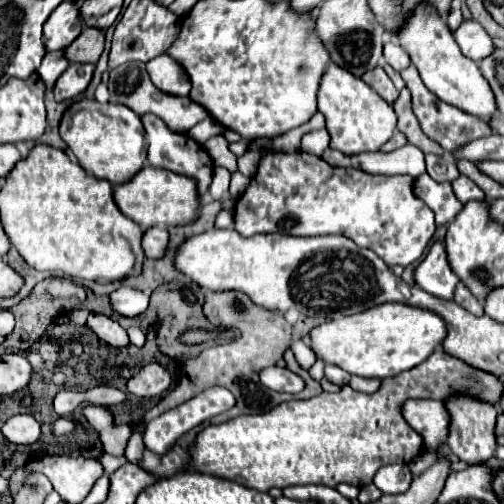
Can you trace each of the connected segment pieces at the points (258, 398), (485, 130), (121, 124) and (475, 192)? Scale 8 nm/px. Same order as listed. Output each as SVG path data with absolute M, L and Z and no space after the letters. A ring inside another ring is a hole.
M206 291L204 313L212 323L216 323L216 325L222 323L224 329L240 331L240 337L226 343L226 345L210 347L210 349L202 351L196 359L186 361L186 365L182 367L182 377L180 377L178 387L172 393L168 393L156 407L152 407L144 415L144 419L140 423L142 429L150 419L162 415L164 411L188 401L190 397L194 397L194 395L198 395L204 389L214 387L214 385L228 387L232 391L232 395L236 397L236 409L242 411L242 413L264 413L264 411L270 411L272 407L280 405L282 401L288 401L288 399L296 397L296 395L286 395L286 393L272 391L272 389L264 387L258 379L260 369L276 365L278 359L282 359L284 353L290 347L292 325L282 317L282 313L274 313L274 311L268 311L264 307L256 307L246 295L240 295L240 293L234 293L234 291L232 293ZM232 309L234 311L240 309L238 315L234 315Z
M410 65L404 71L400 71L400 75L402 75L402 79L406 81L406 87L412 93L412 109L414 109L414 115L418 117L418 121L420 121L422 131L432 141L440 143L446 151L454 151L454 147L462 147L464 143L470 143L474 139L480 139L480 137L486 137L486 135L492 133L492 129L490 129L490 125L486 121L482 121L476 115L470 115L466 111L460 111L454 105L448 105L448 103L440 101L434 93L430 93L424 87L424 83L422 83L422 79L420 79L420 75L418 75L418 71L416 71L414 65Z
M80 99L72 103L62 115L60 137L90 175L108 179L112 185L130 181L146 163L142 121L120 103L98 103L96 99Z
M460 175L458 179L452 181L454 193L460 199L460 203L468 203L468 199L484 199L484 191L466 175Z

